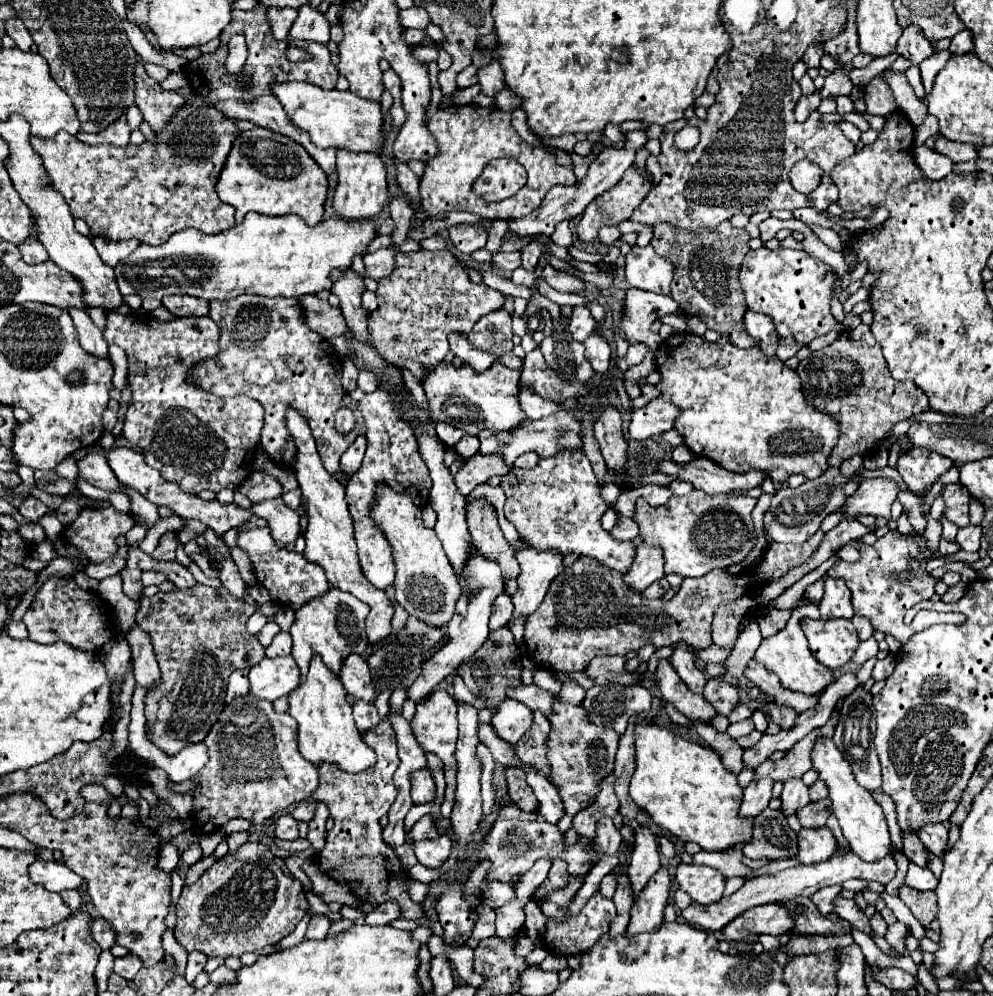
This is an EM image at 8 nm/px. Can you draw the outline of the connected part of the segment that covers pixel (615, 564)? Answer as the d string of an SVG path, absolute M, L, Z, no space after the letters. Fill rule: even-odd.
M563 450L553 458L539 460L539 464L531 470L513 468L507 476L503 476L501 486L507 496L503 514L517 528L519 536L527 542L529 548L555 550L561 556L567 554L575 554L577 558L589 556L621 574L625 574L631 566L635 546L631 542L615 540L609 532L601 528L603 512L615 508L617 512L625 510L627 514L633 514L633 504L639 496L645 498L652 507L663 505L671 496L667 486L650 484L639 490L623 490L613 506L607 504L599 496L595 472L583 450Z

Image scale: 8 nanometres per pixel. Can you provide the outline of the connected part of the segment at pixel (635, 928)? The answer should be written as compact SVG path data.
M661 868L645 886L639 900L631 908L631 920L627 926L627 936L655 932L663 924L663 908L669 900L671 878L665 868Z

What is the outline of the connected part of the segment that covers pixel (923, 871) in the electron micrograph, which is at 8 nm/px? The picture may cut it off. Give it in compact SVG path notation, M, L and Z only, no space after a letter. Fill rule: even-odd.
M913 862L907 868L907 876L905 876L905 884L913 886L917 890L935 890L937 888L937 878L929 868L923 866L915 866Z

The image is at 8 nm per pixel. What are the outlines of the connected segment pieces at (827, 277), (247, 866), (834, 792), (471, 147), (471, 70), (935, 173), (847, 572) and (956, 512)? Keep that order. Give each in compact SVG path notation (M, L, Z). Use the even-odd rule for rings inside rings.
M761 246L751 250L743 258L739 270L739 282L743 286L749 310L767 314L779 336L791 336L801 346L807 346L813 338L825 336L839 326L829 308L835 280L837 274L831 266L815 260L803 250L789 248L769 250L767 246Z
M247 842L237 852L217 860L195 884L183 886L173 932L187 952L197 950L207 958L241 956L291 934L307 910L309 902L303 886L287 870L283 858L275 856L261 842Z
M819 736L815 740L813 752L811 752L811 764L813 764L813 770L819 774L819 780L823 780L825 786L829 788L829 798L833 802L833 814L837 816L839 826L843 830L843 836L847 838L851 850L869 862L889 854L891 838L889 838L883 810L873 800L871 792L867 788L863 788L861 784L857 784L845 754L841 750L837 750L837 746L833 744L833 738Z
M477 104L467 106L447 106L439 108L439 112L429 120L429 130L439 142L439 154L425 162L425 172L419 178L421 192L421 208L427 216L435 216L439 212L473 212L487 220L515 220L531 214L539 208L545 194L557 186L575 184L575 174L555 162L555 156L547 148L529 146L519 138L515 128L511 126L511 114L503 112L495 106L483 108ZM493 158L515 158L529 174L527 184L515 196L501 202L485 202L475 192L471 192L471 184L481 174L483 166Z
M467 66L465 70L461 70L457 74L457 88L467 88L477 84L477 68L475 66Z
M925 144L915 148L915 162L921 166L923 174L931 180L941 180L953 170L951 158L947 158L945 154L935 152L933 148L927 148Z
M889 532L889 534L885 534L883 538L879 538L879 540L877 540L875 544L871 544L871 546L865 544L863 540L847 542L849 546L855 546L855 548L859 550L861 558L859 558L857 562L837 560L837 562L829 568L829 576L845 578L845 580L847 580L847 586L849 586L851 596L853 596L853 608L855 608L855 614L857 614L857 616L865 616L865 618L869 618L875 630L881 630L883 634L891 634L891 636L895 636L895 640L899 640L899 642L907 642L907 640L911 638L911 634L913 634L911 628L905 626L905 622L903 622L905 612L907 612L911 606L915 606L917 602L929 600L929 598L935 594L935 590L933 590L933 586L935 586L935 578L931 578L931 576L925 572L928 559L932 560L943 557L937 550L935 556L929 558L925 550L925 539L923 536L915 536L915 538L917 538L917 540L911 540L911 538L901 536L899 532ZM909 556L913 558L911 564L907 562Z
M947 484L941 492L945 500L945 518L957 526L969 524L969 492L963 484Z

